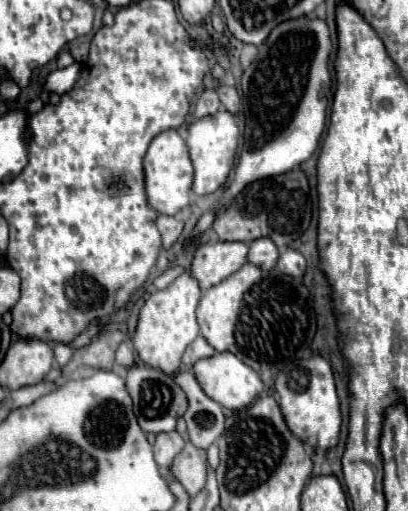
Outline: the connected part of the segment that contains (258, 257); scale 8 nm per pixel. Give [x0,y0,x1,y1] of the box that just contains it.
[249,238,277,270]

